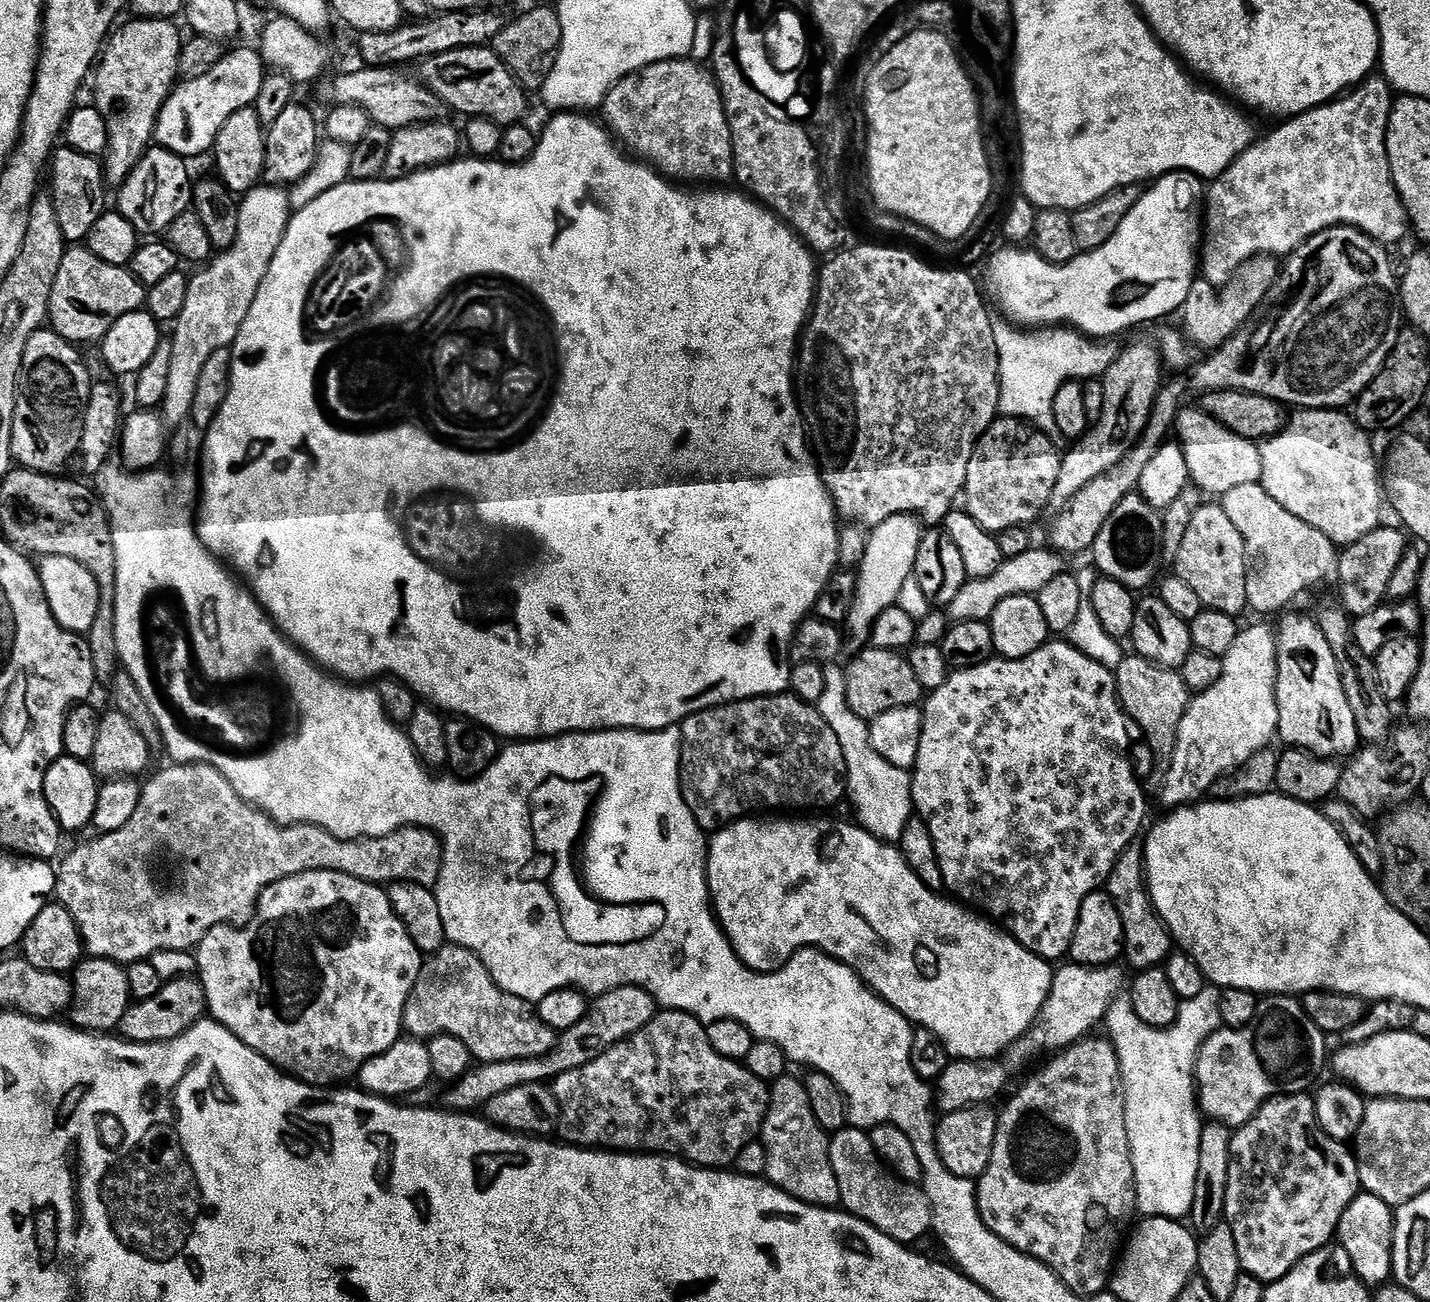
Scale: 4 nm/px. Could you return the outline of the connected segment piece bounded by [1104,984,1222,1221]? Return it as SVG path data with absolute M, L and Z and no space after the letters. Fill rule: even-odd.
M1206 984L1197 997L1181 1001L1178 1018L1169 1028L1146 1026L1133 1011L1131 999L1124 994L1116 997L1105 1016L1105 1033L1119 1058L1126 1134L1136 1179L1136 1207L1141 1217L1161 1216L1183 1221L1194 1206L1194 1181L1198 1178L1198 1146L1202 1127L1195 1091L1195 1069L1201 1047L1222 1026L1220 1001L1220 989L1216 985Z

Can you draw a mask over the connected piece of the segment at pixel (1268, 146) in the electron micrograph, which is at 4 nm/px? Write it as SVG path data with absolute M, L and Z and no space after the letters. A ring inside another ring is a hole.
M1373 74L1369 76L1363 84L1355 85L1347 94L1330 101L1329 104L1311 108L1309 112L1303 112L1300 116L1285 119L1283 123L1281 123L1284 124L1281 128L1274 129L1269 136L1261 135L1259 139L1253 142L1249 148L1221 174L1221 176L1215 177L1206 192L1206 215L1202 220L1203 279L1205 276L1210 283L1216 284L1215 286L1226 285L1231 282L1232 275L1236 273L1247 260L1252 260L1256 256L1287 258L1291 256L1301 244L1305 244L1310 237L1327 228L1337 226L1356 228L1359 232L1364 232L1367 236L1374 238L1378 243L1385 246L1393 246L1392 244L1398 243L1407 232L1410 232L1408 212L1405 211L1404 204L1400 201L1398 190L1394 186L1392 167L1388 161L1388 115L1392 113L1393 103L1394 96L1390 91L1388 81L1384 79L1383 75Z

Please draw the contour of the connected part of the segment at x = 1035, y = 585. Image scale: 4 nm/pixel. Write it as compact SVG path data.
M1033 546L1026 554L1018 554L1018 558L1004 559L998 566L998 570L994 570L994 574L990 574L990 578L968 579L962 586L962 590L958 590L954 602L948 604L946 615L952 622L958 620L966 622L991 621L998 602L1011 596L1036 596L1042 590L1042 586L1054 582L1054 578L1061 576L1065 571L1064 563L1066 563L1065 557L1051 547Z

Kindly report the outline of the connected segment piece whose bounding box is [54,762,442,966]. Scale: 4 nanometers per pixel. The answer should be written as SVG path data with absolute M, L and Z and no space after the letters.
M175 762L169 763L169 765L169 768L164 768L161 772L154 773L155 771L153 771L143 781L138 810L134 810L134 815L126 822L126 826L122 826L113 832L93 835L91 837L93 840L78 845L56 868L55 899L75 922L76 929L80 931L80 939L84 941L84 951L89 957L97 956L103 960L112 960L115 964L127 966L139 960L151 960L154 954L158 954L162 950L192 952L199 948L202 938L206 938L206 934L210 934L210 930L214 930L219 924L231 924L233 926L247 924L252 919L252 913L256 911L256 903L260 901L260 895L271 884L303 872L341 872L342 874L350 874L350 878L358 878L362 882L370 882L381 886L410 882L411 884L421 884L430 889L436 887L440 877L442 849L439 836L430 828L396 826L393 827L390 834L385 836L369 836L362 840L356 840L335 836L313 824L282 825L276 823L272 817L260 811L259 808L254 808L251 804L246 803L236 793L234 786L230 786L230 782L226 782L224 775L218 770L214 770L214 766L209 764L177 764Z

